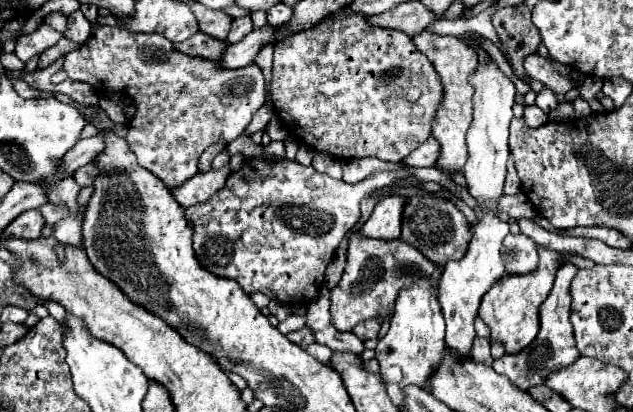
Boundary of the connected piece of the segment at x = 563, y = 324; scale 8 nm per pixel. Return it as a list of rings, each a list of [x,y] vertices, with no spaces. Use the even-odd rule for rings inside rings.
[[[571,263],[563,265],[563,269],[559,269],[553,289],[551,289],[547,301],[541,305],[541,329],[539,329],[539,335],[535,337],[535,341],[519,353],[503,355],[501,359],[493,361],[493,369],[497,373],[503,373],[505,377],[509,377],[509,381],[515,387],[519,387],[521,391],[529,391],[535,385],[543,385],[545,379],[553,371],[563,369],[579,359],[579,351],[577,351],[575,339],[573,339],[573,325],[569,321],[569,307],[571,307],[569,285],[571,285],[571,279],[575,277],[575,273],[577,273],[577,267]]]

